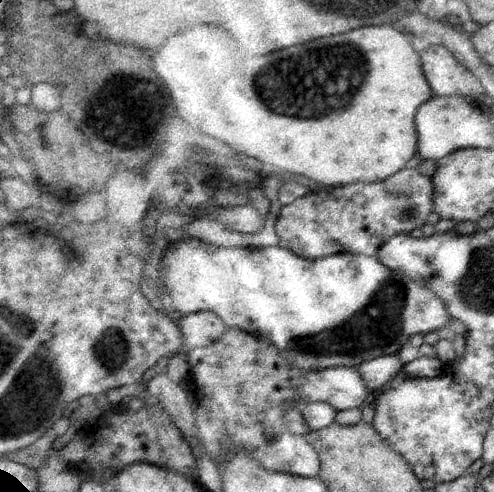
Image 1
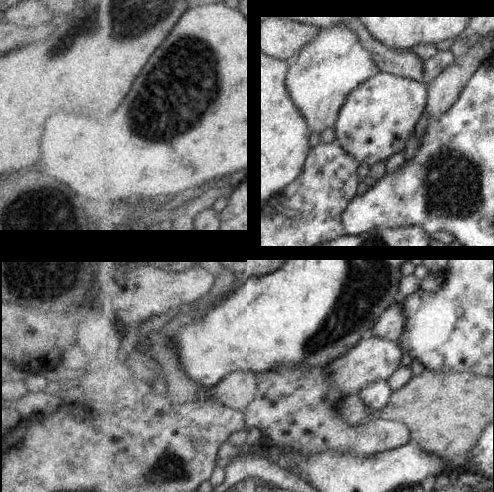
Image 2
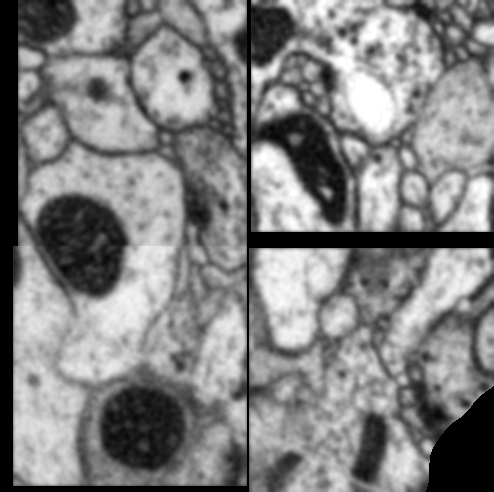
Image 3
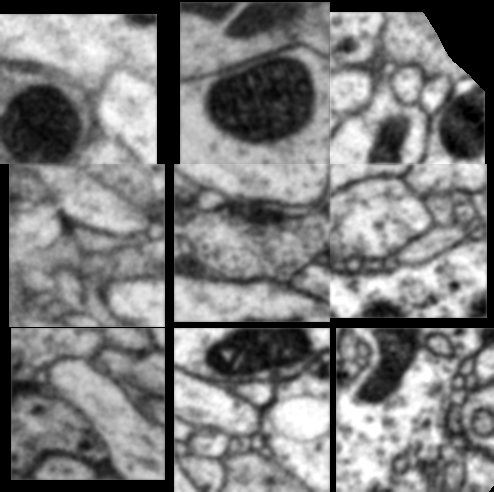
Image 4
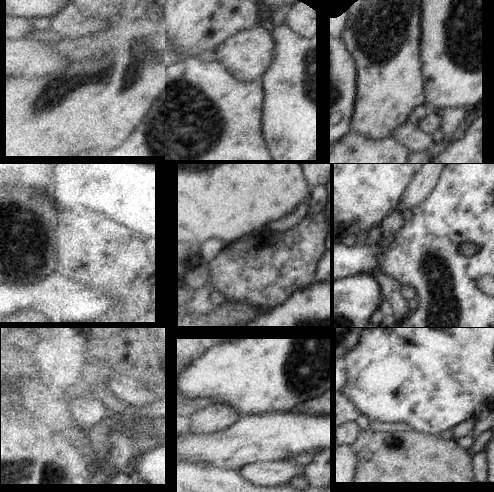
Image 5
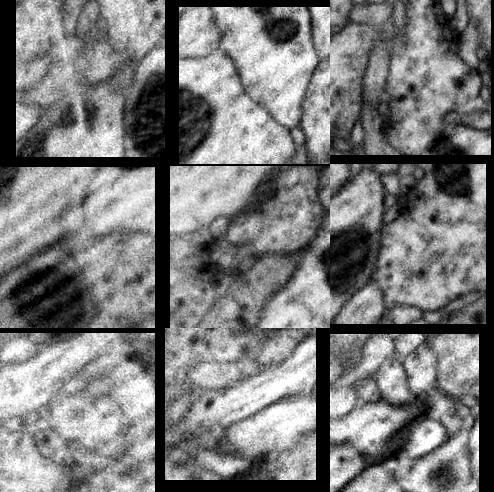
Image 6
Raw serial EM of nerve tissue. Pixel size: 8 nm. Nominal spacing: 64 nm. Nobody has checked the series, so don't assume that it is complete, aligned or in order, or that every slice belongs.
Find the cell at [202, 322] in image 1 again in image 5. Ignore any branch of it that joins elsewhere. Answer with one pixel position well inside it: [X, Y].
[214, 418]

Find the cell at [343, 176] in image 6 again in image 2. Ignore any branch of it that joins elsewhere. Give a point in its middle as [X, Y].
[466, 179]

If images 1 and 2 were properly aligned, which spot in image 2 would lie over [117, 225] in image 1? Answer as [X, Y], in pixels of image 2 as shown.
[103, 358]

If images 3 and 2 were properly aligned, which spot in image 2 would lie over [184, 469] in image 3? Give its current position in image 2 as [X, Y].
[24, 317]

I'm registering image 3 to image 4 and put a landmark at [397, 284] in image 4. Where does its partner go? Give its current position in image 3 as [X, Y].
[237, 43]

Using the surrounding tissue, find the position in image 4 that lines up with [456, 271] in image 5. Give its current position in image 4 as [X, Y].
[415, 356]

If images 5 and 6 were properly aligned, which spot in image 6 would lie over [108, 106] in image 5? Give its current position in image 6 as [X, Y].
[82, 138]

